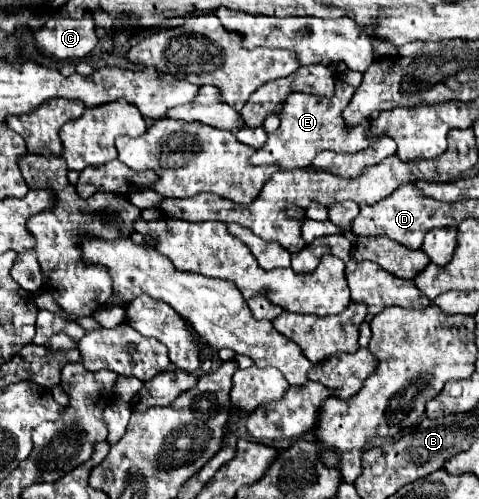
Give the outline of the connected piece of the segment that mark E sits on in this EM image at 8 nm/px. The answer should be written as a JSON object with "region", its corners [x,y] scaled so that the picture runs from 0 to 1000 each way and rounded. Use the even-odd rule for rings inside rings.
{"region":[[[720,140],[704,148],[699,156],[699,184],[695,196],[666,196],[649,188],[612,184],[599,192],[599,200],[587,212],[587,253],[562,269],[553,293],[537,301],[524,313],[528,329],[582,329],[591,341],[616,341],[616,337],[641,337],[653,317],[674,301],[699,301],[699,305],[745,305],[775,293],[795,273],[770,273],[775,236],[758,240],[749,253],[720,253],[716,220],[729,208],[735,180],[749,172],[749,144]]]}

